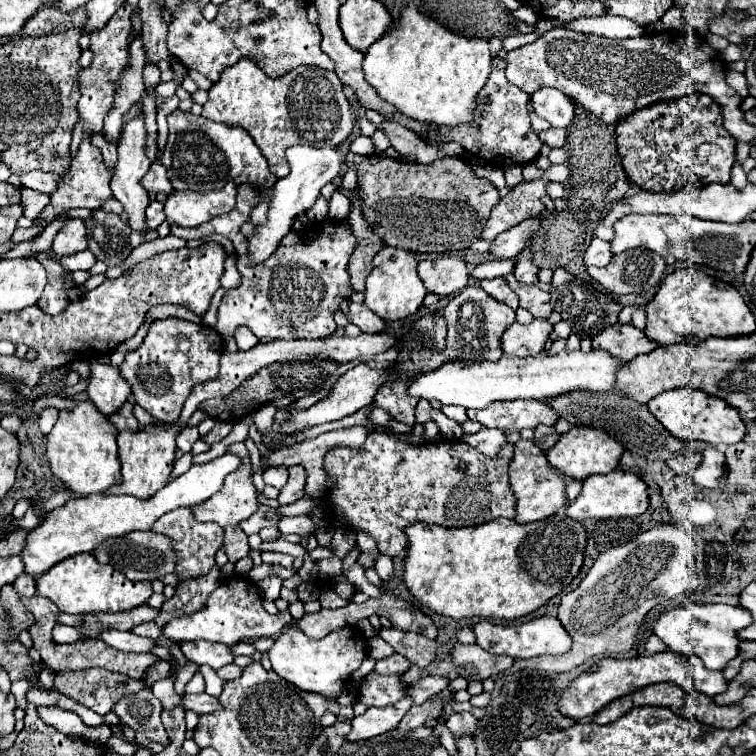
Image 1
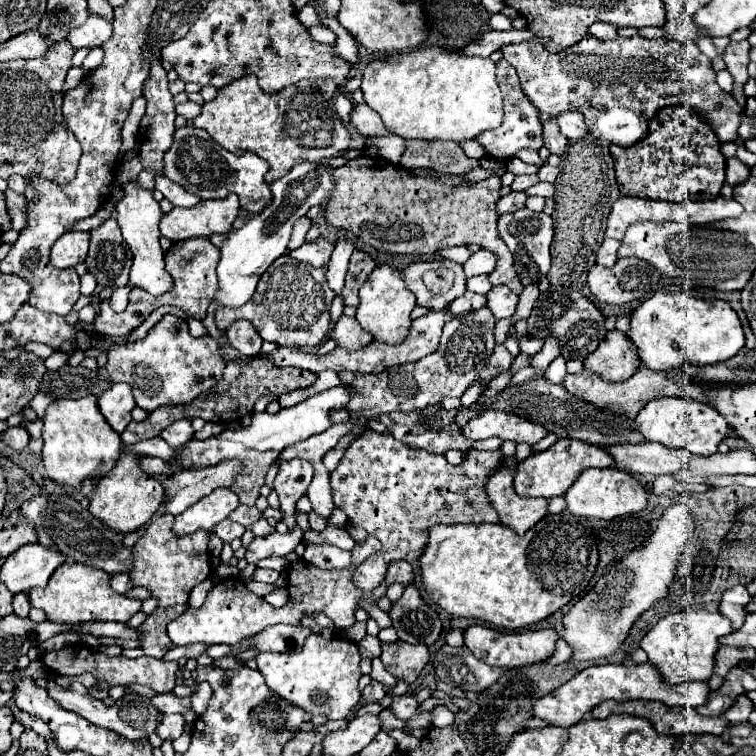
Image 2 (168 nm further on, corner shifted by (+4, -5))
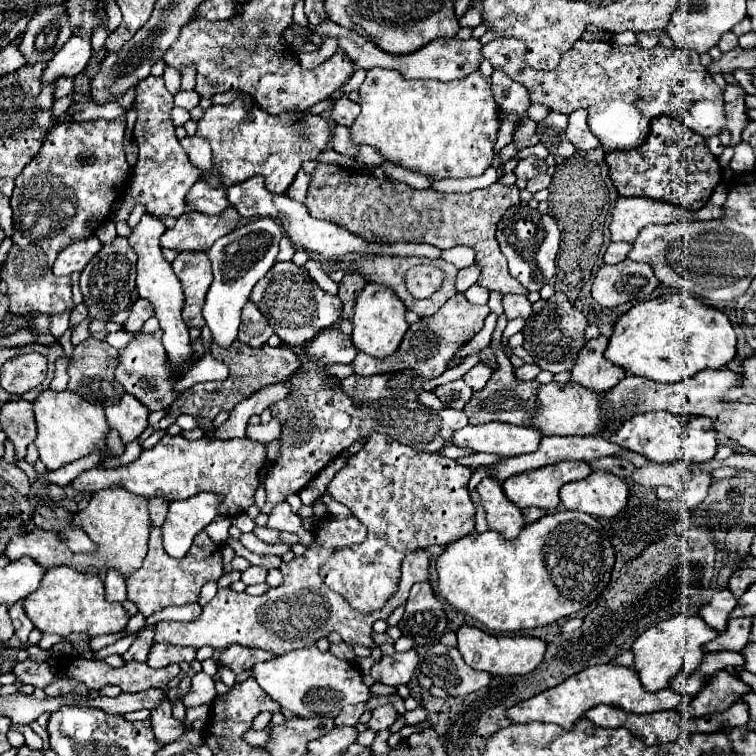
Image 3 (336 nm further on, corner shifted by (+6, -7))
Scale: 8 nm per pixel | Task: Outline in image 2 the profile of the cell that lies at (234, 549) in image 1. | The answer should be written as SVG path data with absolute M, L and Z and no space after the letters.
M229 518L219 522L213 530L223 542L233 542L235 538L239 538L243 534L243 526L237 522L231 522Z

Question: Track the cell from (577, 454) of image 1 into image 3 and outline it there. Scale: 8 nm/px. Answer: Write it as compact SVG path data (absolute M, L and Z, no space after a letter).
M557 462L553 466L523 472L505 480L505 496L521 510L535 506L543 510L555 510L559 506L559 488L567 482L587 478L591 468L587 462Z

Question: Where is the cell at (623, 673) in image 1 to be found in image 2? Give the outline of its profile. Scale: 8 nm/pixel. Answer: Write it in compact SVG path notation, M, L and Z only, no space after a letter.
M649 662L633 664L633 666L603 664L603 666L591 666L591 668L581 670L569 682L565 682L563 686L553 690L551 694L543 696L539 702L535 702L533 714L537 718L551 722L553 726L569 728L569 726L577 724L587 712L591 712L597 704L601 704L605 700L637 700L637 698L641 698L641 700L659 700L667 706L699 708L699 706L703 706L703 702L707 702L709 694L711 694L711 690L705 680L685 682L685 684L677 684L677 686L667 684L663 680L663 676L659 674L659 670Z

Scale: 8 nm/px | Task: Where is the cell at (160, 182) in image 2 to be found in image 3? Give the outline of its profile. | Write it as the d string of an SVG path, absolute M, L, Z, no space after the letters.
M199 180L197 184L193 184L193 188L189 190L187 202L203 214L221 214L223 210L227 210L231 204L225 196L223 188L215 188L211 184L207 184L205 180Z

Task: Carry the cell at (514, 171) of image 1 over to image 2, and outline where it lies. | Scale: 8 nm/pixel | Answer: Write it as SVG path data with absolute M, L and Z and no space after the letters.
M533 174L533 176L517 176L517 178L513 180L513 184L511 184L511 190L527 190L529 186L533 186L533 184L537 184L537 182L539 182L537 174Z

